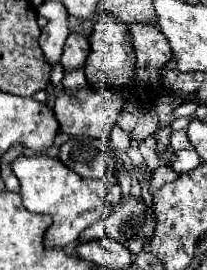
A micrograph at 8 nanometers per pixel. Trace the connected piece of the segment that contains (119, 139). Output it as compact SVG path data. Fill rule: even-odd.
M115 126L113 132L111 132L111 142L113 142L115 148L119 148L119 150L127 150L131 140L129 140L129 134L125 134L119 126Z

